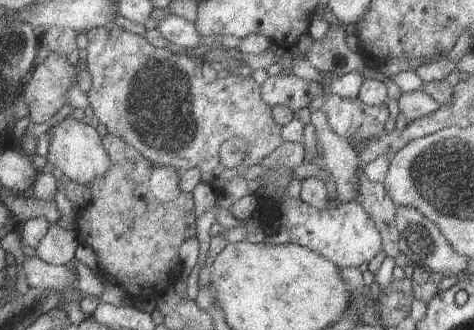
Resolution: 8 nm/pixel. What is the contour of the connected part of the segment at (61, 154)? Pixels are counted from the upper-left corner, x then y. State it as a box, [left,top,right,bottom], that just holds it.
[48,118,111,187]

